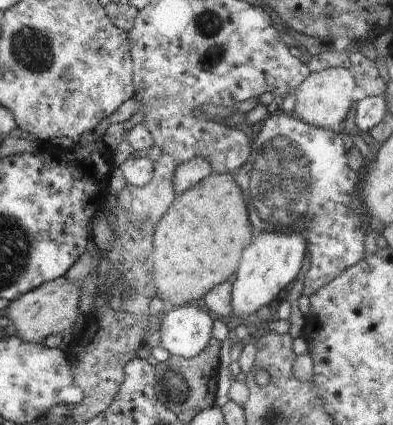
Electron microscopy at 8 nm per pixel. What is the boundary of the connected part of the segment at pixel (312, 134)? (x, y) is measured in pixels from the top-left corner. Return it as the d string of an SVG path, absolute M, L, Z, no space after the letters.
M282 110L271 113L271 117L263 123L257 138L251 141L251 153L240 167L235 183L241 188L253 231L261 233L274 229L287 234L307 235L311 265L305 275L302 295L310 297L366 256L365 236L370 216L361 193L363 172L361 169L353 171L349 167L348 149L337 131L305 123L293 113Z

